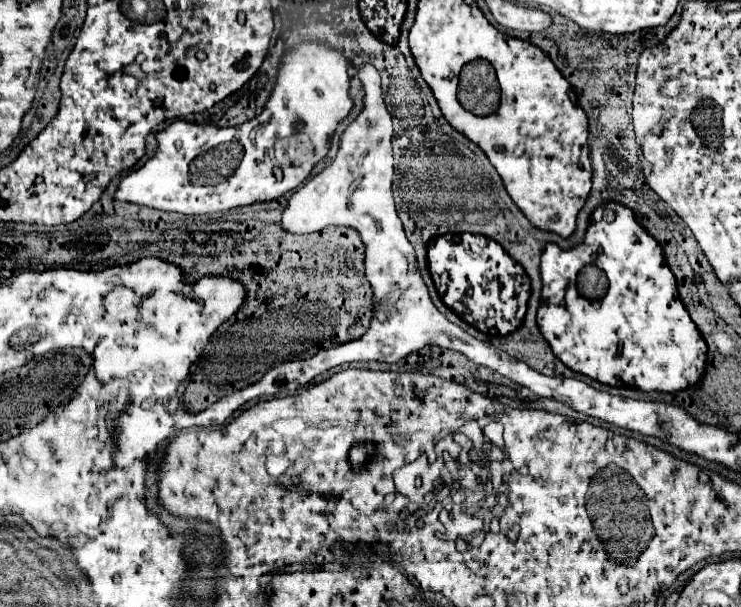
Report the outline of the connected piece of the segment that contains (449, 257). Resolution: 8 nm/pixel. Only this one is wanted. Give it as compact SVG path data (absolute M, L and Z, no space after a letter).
M446 233L428 243L428 269L440 299L466 323L496 337L520 327L530 297L530 281L522 265L500 243L474 233Z

